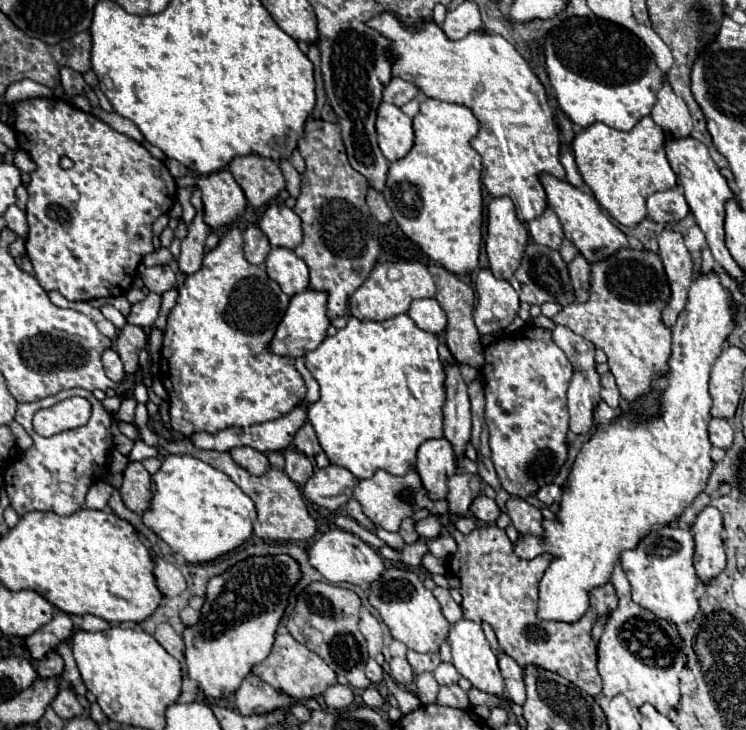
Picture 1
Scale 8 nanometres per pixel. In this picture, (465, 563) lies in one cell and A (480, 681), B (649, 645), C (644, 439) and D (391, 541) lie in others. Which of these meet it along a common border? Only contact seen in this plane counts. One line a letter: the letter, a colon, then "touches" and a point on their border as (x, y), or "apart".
A: touches (471, 620)
B: touches (597, 669)
C: touches (540, 581)
D: apart

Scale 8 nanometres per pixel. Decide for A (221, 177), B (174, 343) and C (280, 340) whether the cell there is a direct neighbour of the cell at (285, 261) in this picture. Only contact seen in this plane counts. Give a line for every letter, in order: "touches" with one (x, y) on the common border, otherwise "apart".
A: apart
B: touches (276, 282)
C: touches (299, 292)

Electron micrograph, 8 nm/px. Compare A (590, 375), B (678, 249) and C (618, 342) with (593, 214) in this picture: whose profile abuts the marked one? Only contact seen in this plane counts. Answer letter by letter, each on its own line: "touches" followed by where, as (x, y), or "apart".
A: apart
B: apart
C: touches (609, 256)

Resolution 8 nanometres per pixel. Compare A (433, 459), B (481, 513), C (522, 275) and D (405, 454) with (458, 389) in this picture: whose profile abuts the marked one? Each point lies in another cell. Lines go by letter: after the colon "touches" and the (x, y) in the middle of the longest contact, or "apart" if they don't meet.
A: touches (451, 447)
B: apart
C: apart
D: touches (444, 401)

